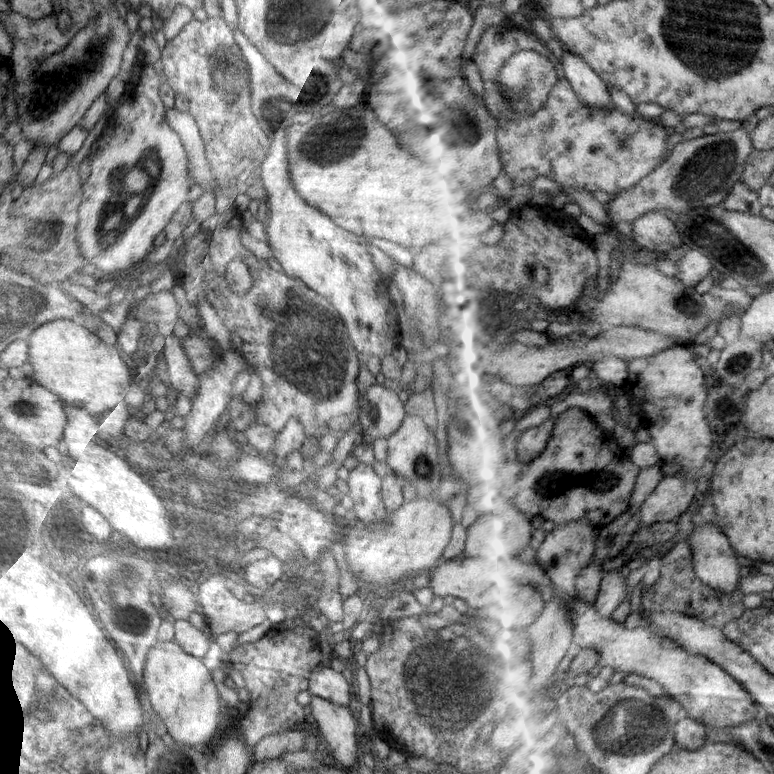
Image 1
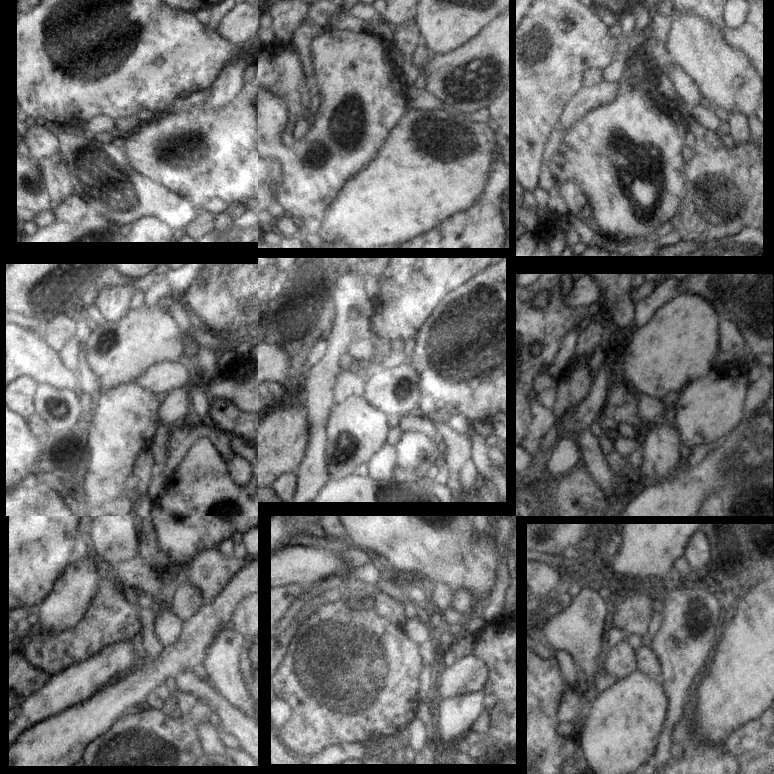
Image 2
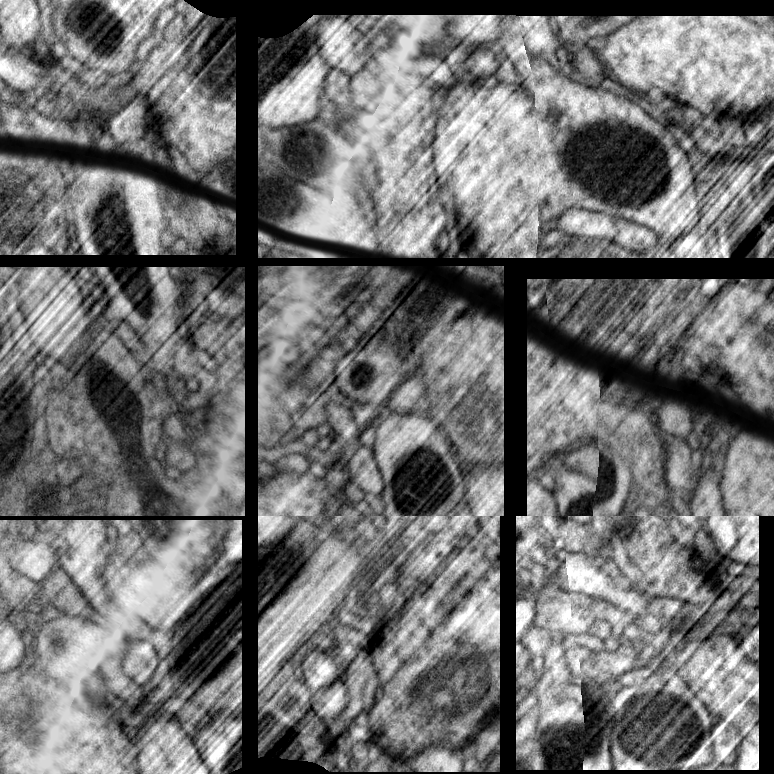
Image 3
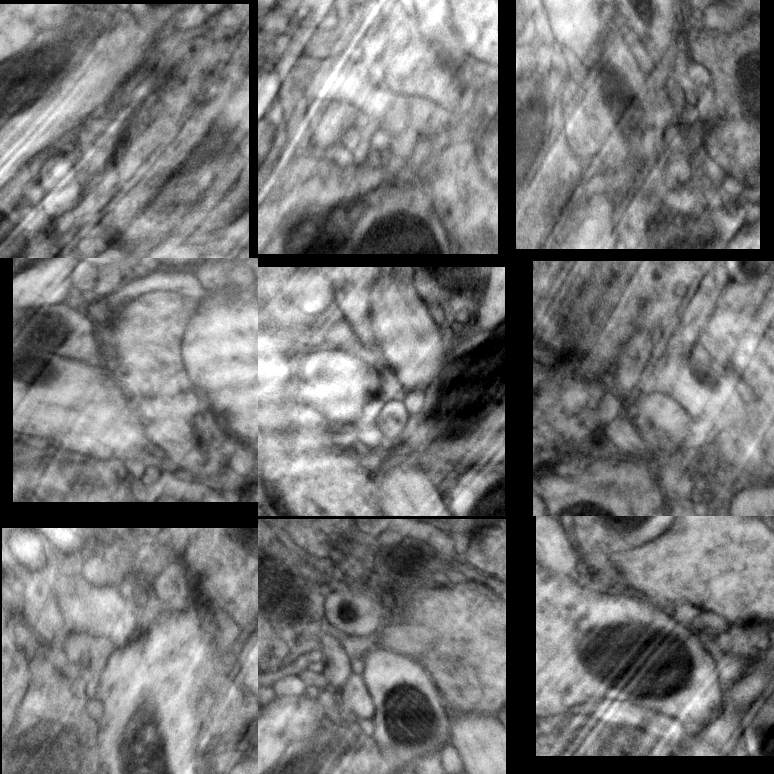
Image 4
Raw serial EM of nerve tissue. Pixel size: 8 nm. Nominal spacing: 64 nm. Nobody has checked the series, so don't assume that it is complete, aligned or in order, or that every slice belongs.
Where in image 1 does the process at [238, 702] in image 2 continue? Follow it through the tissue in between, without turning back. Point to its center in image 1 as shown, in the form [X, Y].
[568, 550]

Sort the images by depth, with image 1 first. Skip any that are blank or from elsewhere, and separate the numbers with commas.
1, 2, 4, 3

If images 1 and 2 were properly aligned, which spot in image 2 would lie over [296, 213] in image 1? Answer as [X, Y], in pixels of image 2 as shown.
[477, 214]

